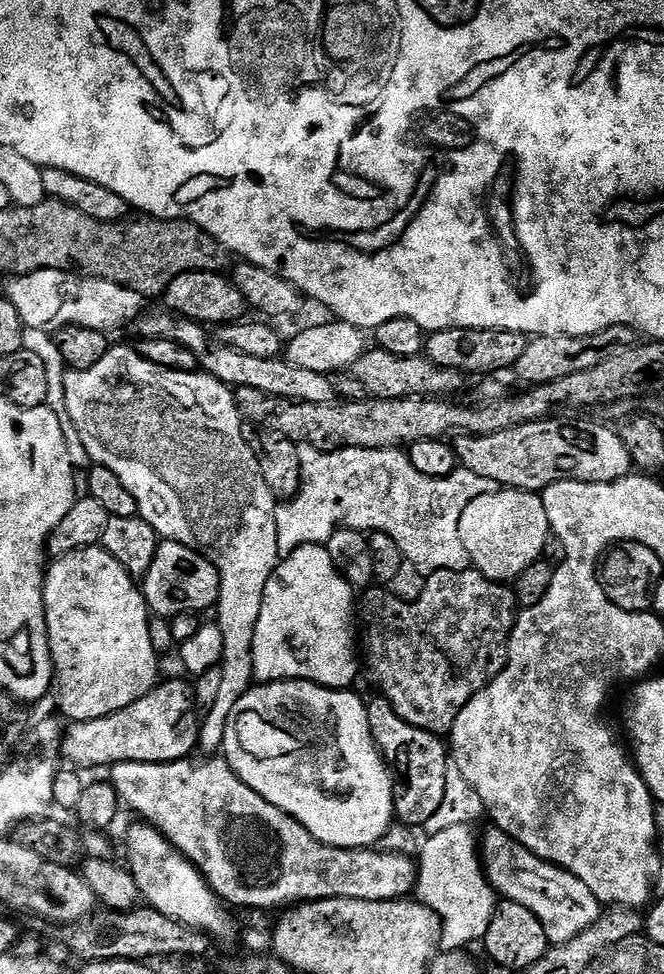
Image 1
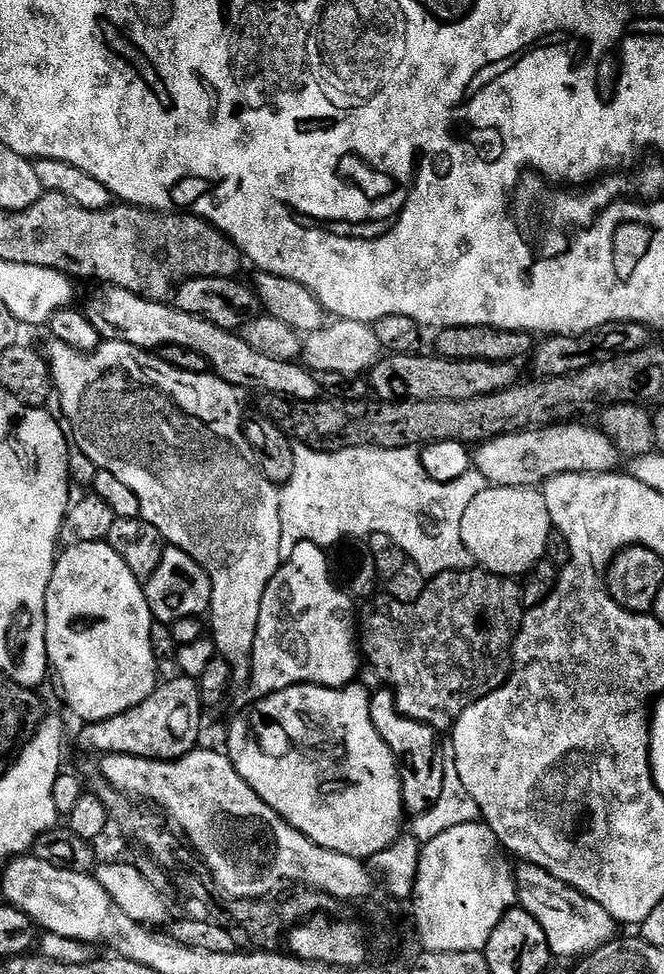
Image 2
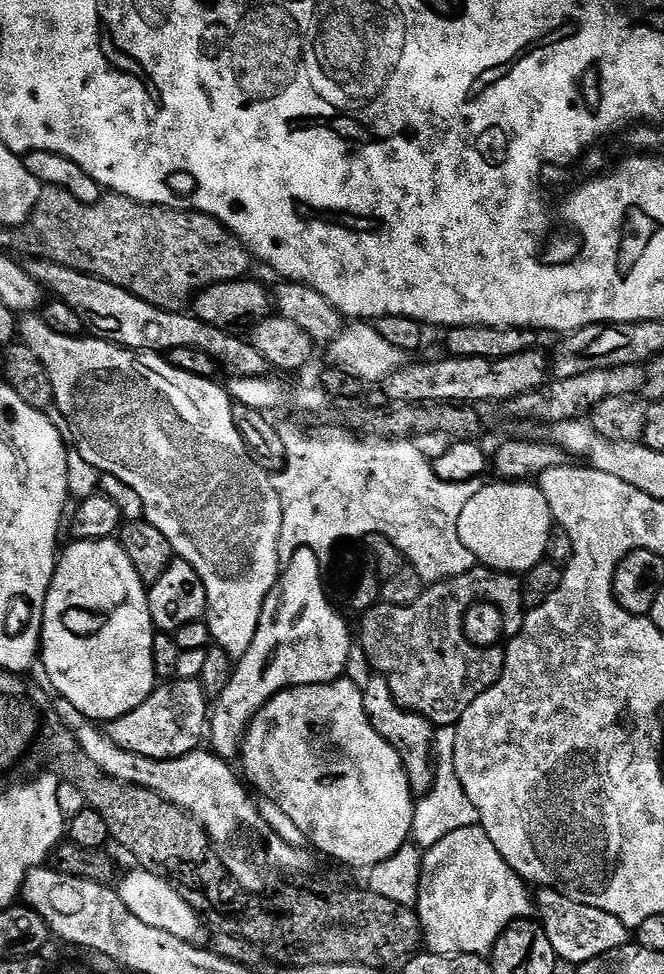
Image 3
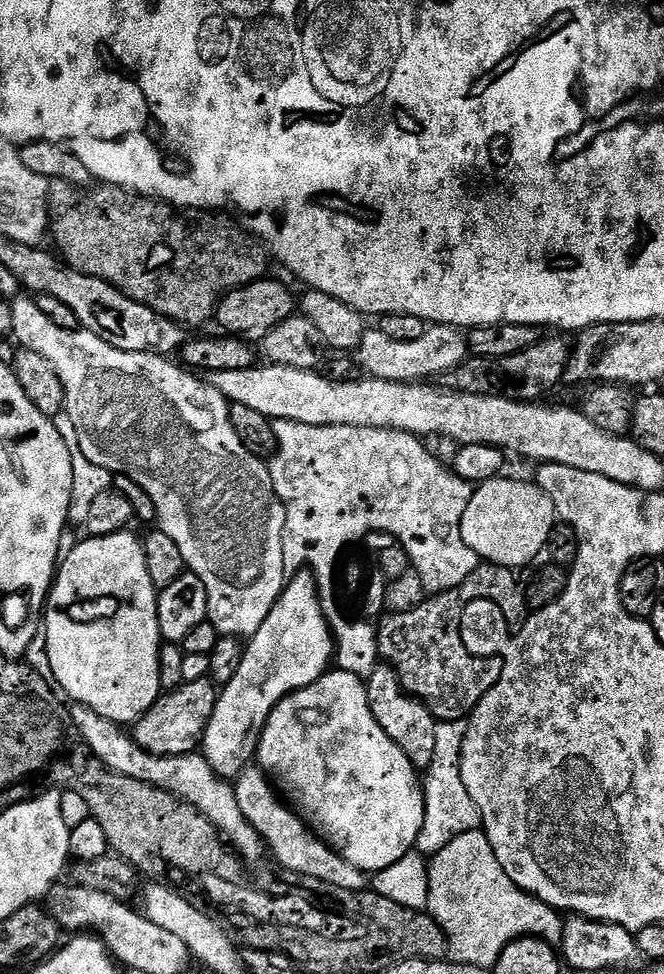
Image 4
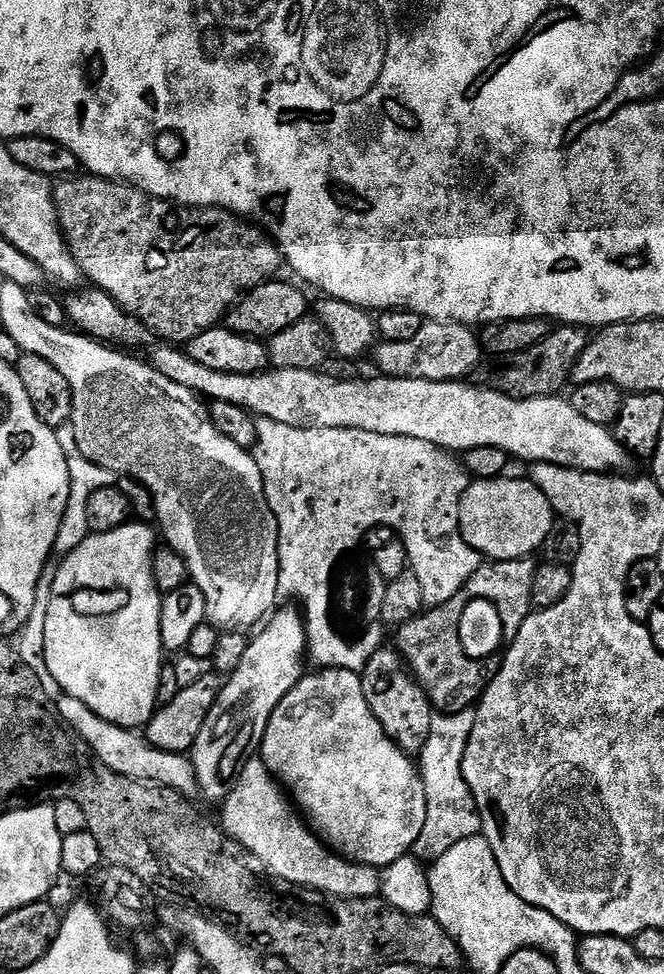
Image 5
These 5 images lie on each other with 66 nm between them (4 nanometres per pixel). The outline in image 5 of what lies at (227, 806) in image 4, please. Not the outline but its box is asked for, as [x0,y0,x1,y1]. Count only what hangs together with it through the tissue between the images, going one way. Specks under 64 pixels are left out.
[59,695,197,798]

